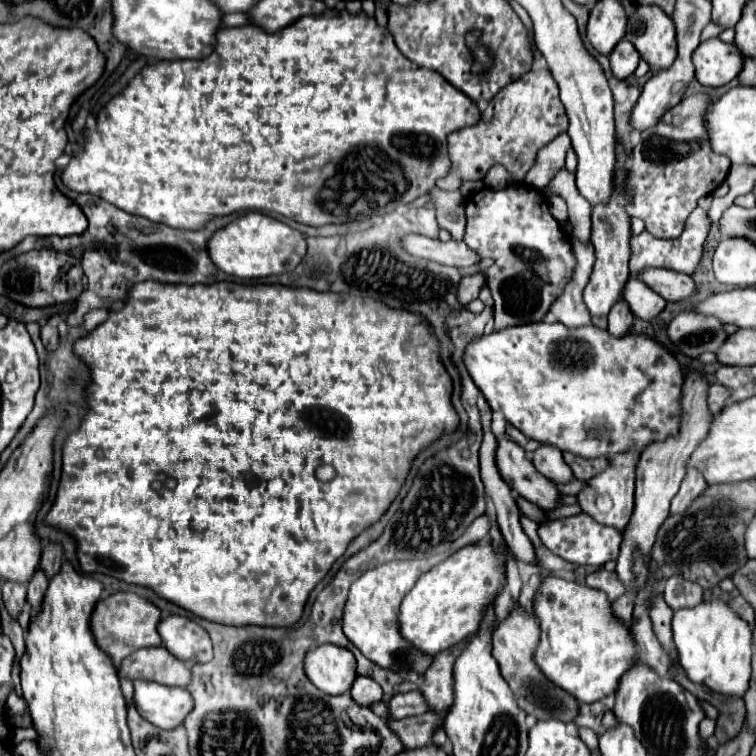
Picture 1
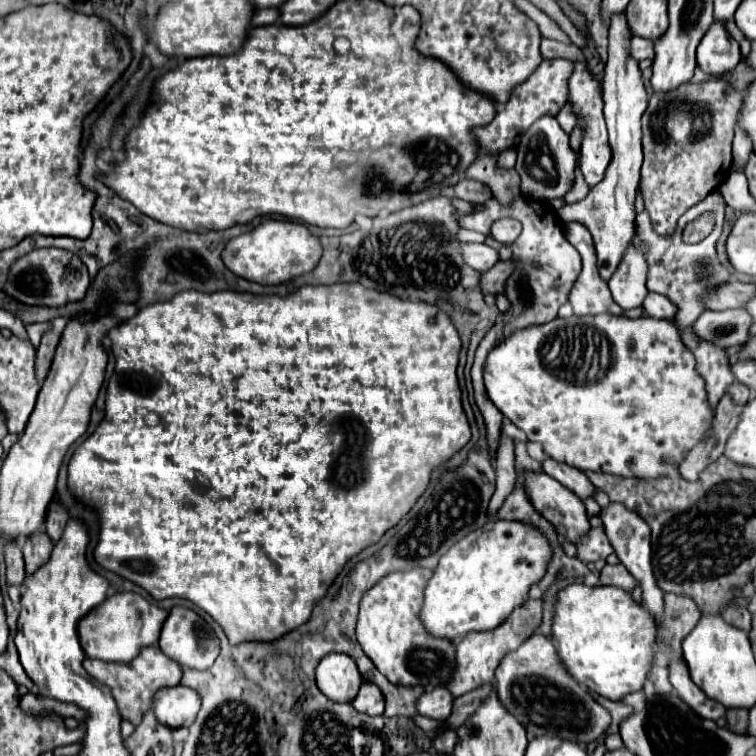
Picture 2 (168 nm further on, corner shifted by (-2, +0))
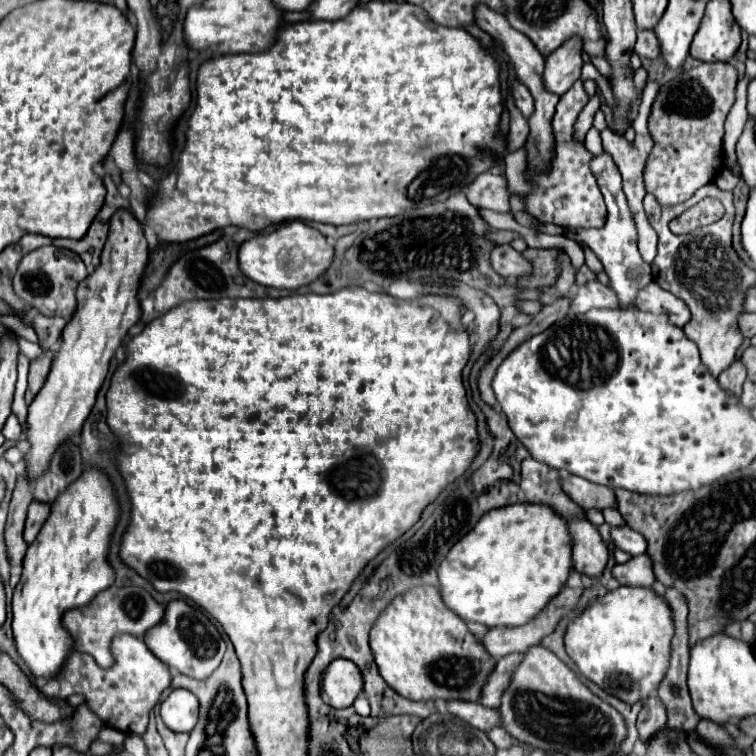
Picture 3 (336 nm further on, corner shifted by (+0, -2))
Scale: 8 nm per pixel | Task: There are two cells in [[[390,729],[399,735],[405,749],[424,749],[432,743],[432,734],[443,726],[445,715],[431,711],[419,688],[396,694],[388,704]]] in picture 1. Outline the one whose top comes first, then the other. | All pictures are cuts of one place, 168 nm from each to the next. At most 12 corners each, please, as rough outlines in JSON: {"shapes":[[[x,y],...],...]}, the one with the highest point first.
{"shapes":[[[419,688],[396,694],[388,704],[391,719],[431,711]],[[445,715],[390,719],[405,749],[424,749],[443,726]]]}

